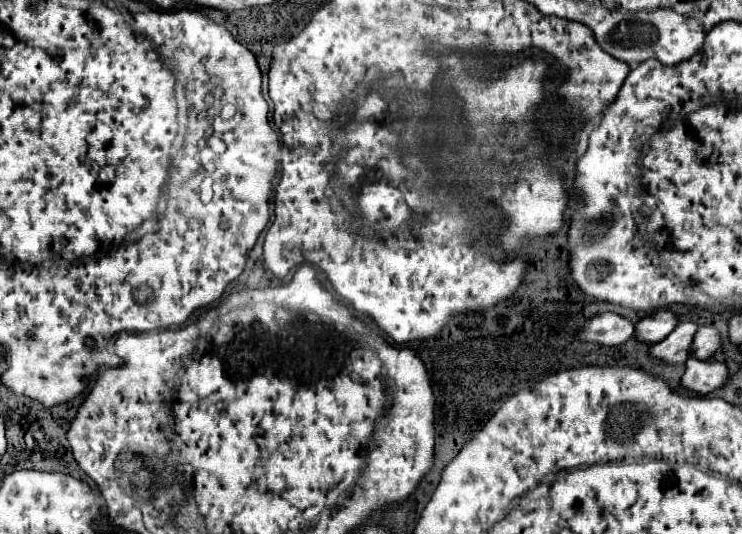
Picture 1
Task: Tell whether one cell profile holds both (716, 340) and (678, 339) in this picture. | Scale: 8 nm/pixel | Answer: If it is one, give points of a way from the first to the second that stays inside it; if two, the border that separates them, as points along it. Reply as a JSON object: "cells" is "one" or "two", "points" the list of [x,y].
{"cells":"two","points":[[690,357],[692,343],[694,342],[699,326]]}

